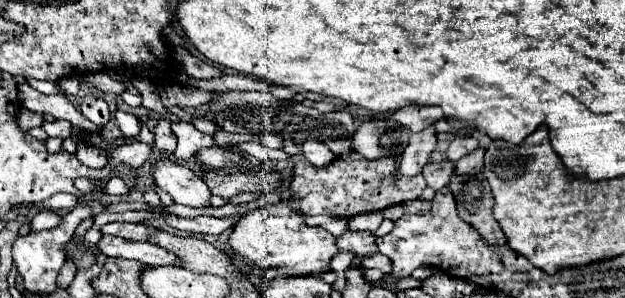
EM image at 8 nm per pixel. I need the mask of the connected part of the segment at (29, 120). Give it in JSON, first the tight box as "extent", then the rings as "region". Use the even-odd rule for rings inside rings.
{"extent":[18,110,44,130],"region":[[[22,110],[20,116],[18,116],[18,126],[20,126],[22,130],[30,130],[30,128],[34,128],[34,126],[42,126],[42,122],[44,122],[44,114],[40,114],[40,112]]]}

